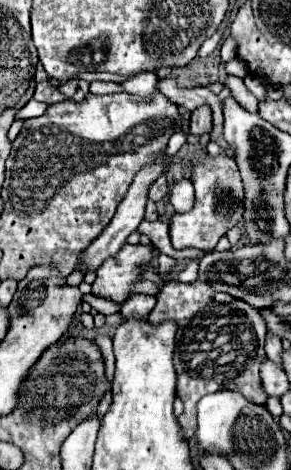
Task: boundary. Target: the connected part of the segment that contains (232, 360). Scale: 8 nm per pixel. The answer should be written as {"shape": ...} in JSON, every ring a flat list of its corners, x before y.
{"shape":[[200,279,192,283,168,281,158,293,158,303,148,319,150,323,160,323,164,319,178,321,174,367,178,373,176,393,184,401,184,413,178,417,178,423,186,441,190,441,194,435,198,399,208,393,230,389,242,393,256,405,266,403,268,395,260,381,260,365,266,359,266,323,262,323,260,311,250,307,246,301,218,293]]}

